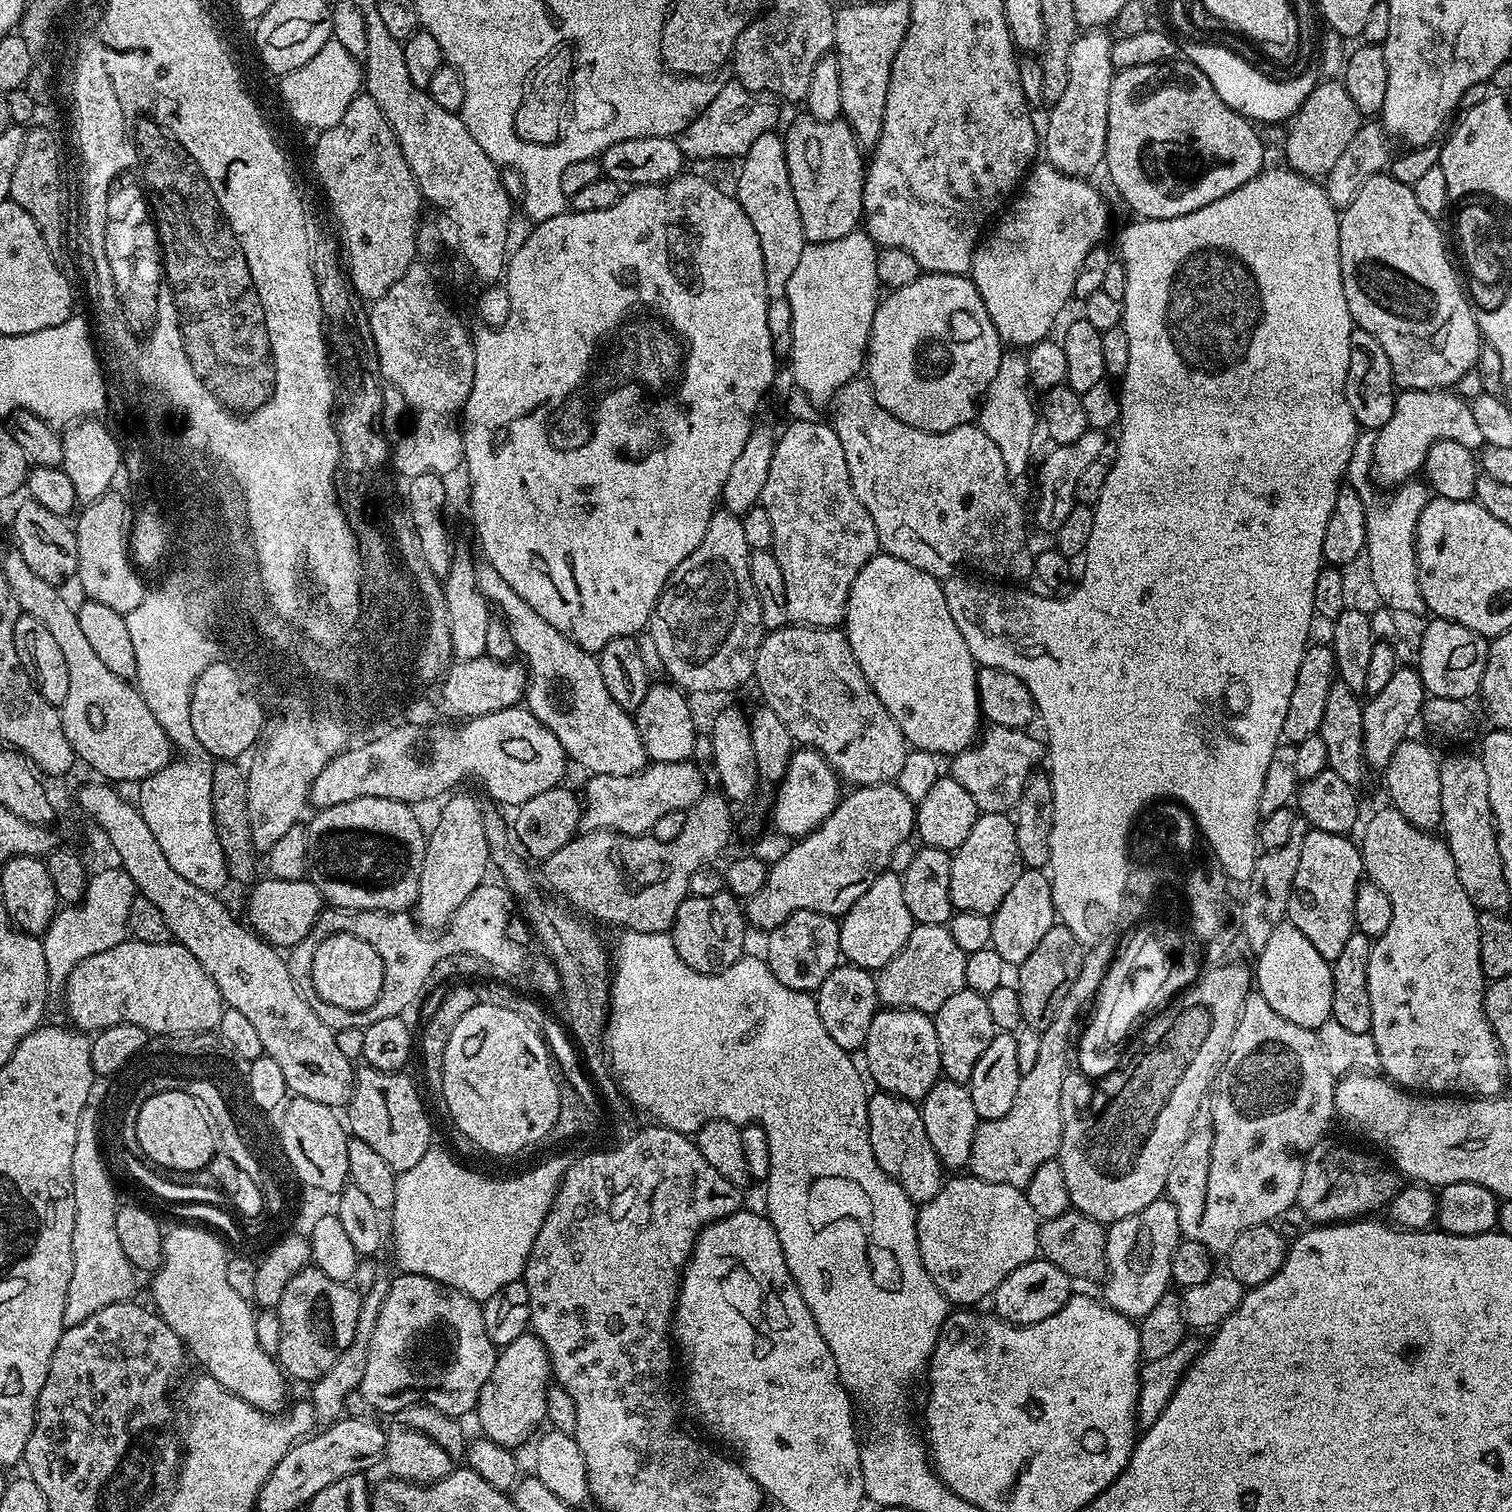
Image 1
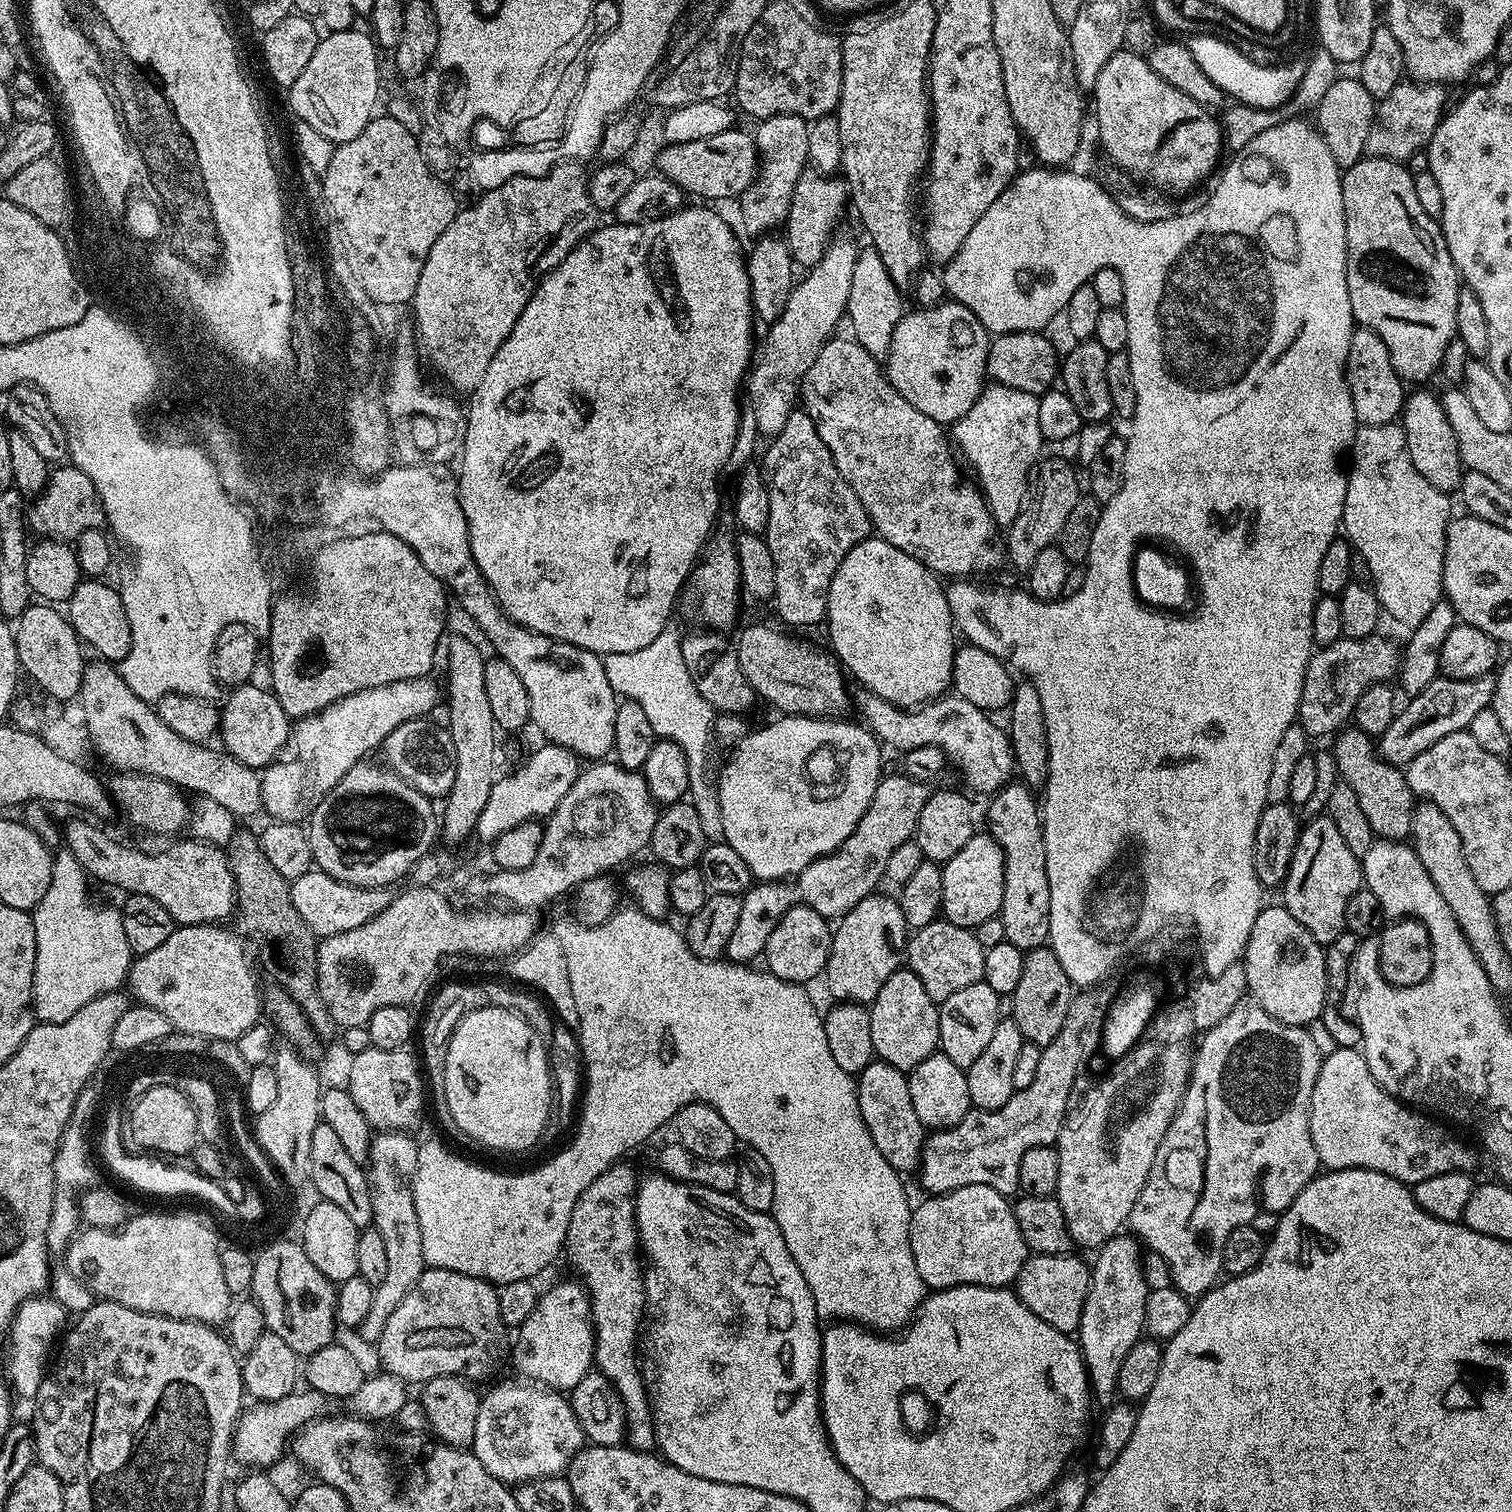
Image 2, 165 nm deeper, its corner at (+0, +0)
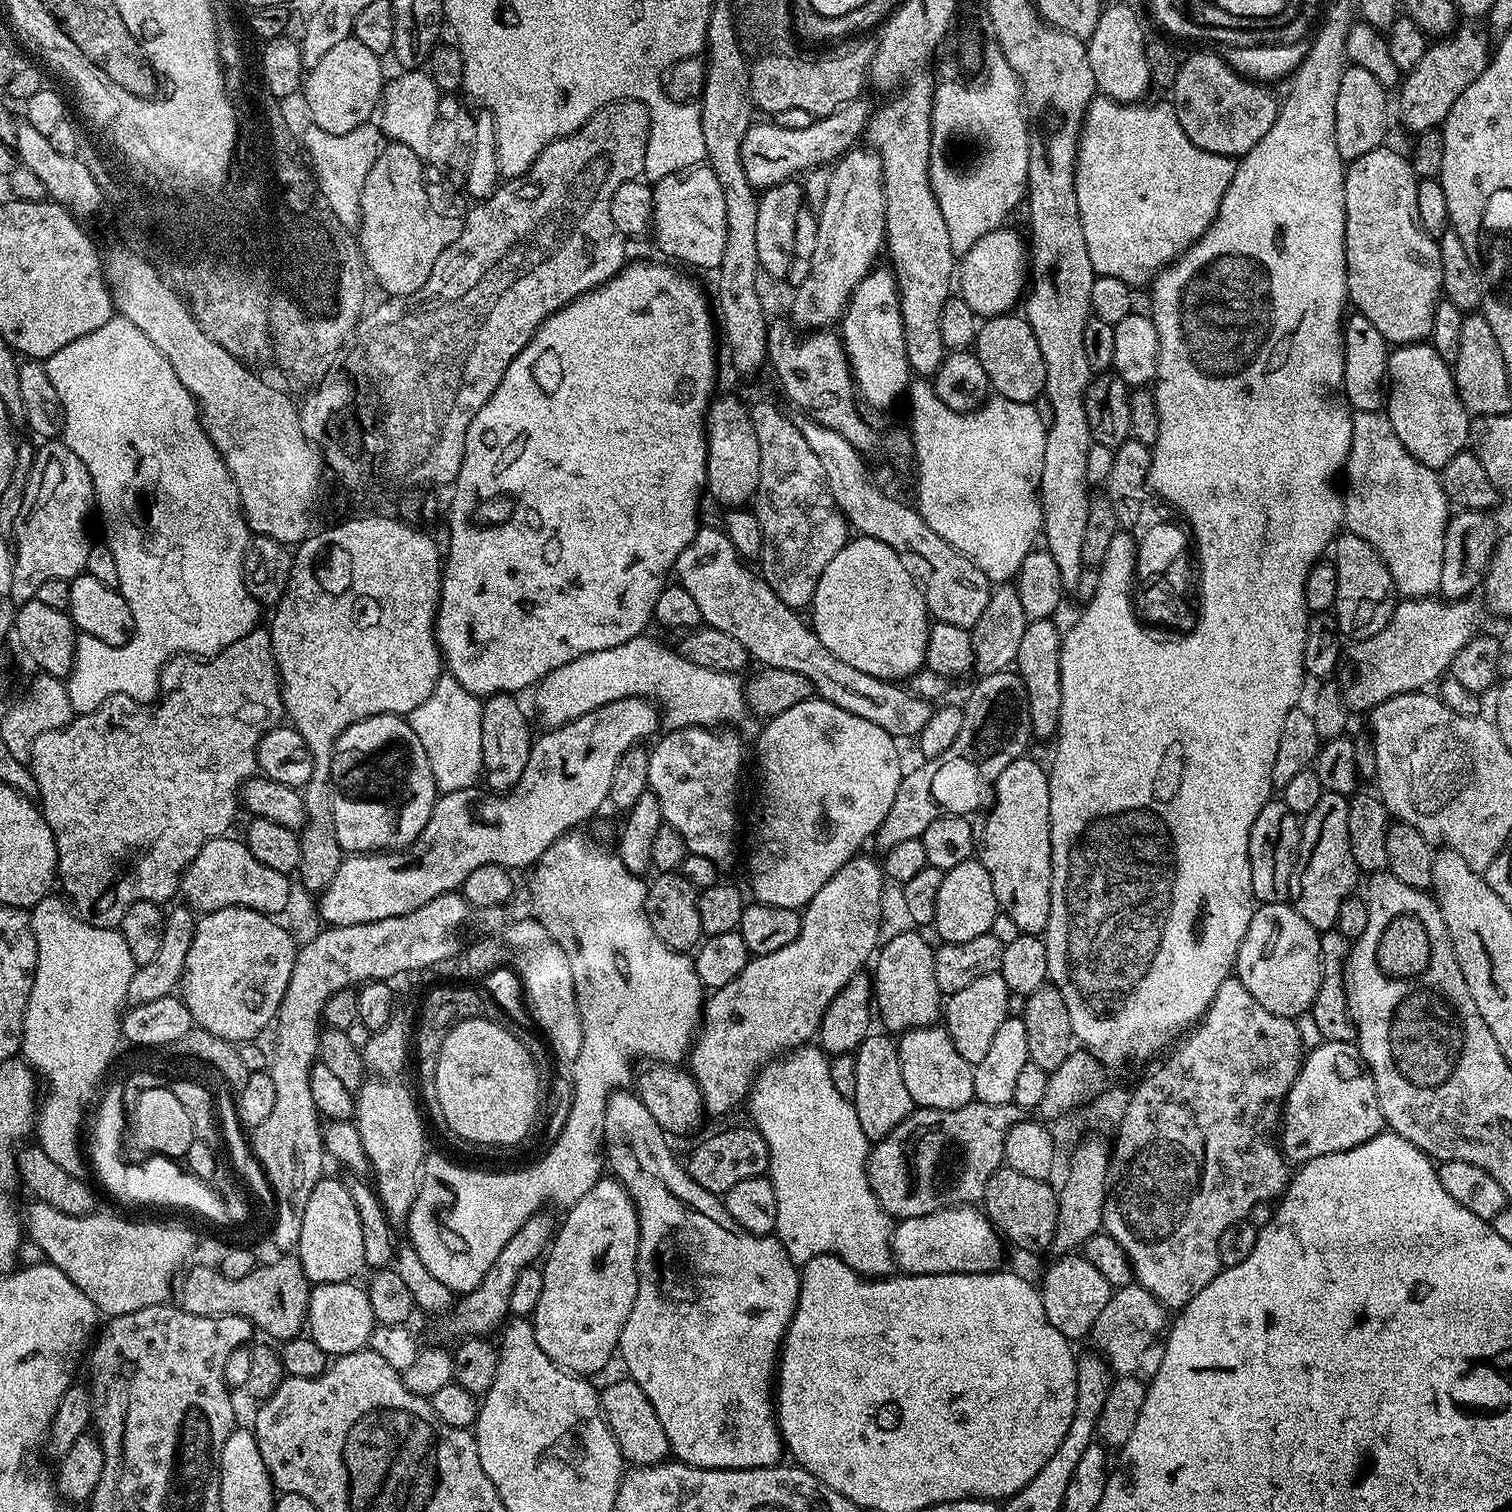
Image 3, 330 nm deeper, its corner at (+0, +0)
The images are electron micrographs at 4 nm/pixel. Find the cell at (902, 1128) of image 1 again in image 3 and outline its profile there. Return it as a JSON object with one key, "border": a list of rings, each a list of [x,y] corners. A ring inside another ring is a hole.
{"border":[[[869,1034],[854,1053],[858,1074],[854,1077],[854,1098],[850,1103],[856,1107],[862,1134],[870,1142],[886,1138],[914,1110],[910,1090],[906,1090],[906,1081],[902,1079],[899,1043],[891,1035],[883,1035]]]}

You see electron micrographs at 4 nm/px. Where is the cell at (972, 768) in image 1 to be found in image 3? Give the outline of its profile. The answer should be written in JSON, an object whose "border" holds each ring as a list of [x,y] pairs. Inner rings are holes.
{"border":[[[700,526],[697,527],[694,538],[688,543],[686,550],[678,554],[674,576],[678,584],[689,591],[691,597],[694,598],[695,605],[700,611],[701,621],[709,628],[722,630],[722,634],[730,634],[730,638],[738,638],[738,642],[742,642],[742,646],[748,651],[753,661],[761,660],[759,662],[761,665],[794,670],[794,674],[802,674],[802,678],[810,678],[812,691],[819,699],[830,702],[850,714],[858,714],[858,718],[866,718],[866,722],[874,722],[874,726],[882,726],[886,734],[897,738],[919,737],[922,726],[930,722],[934,711],[929,701],[922,699],[921,696],[912,695],[911,691],[899,683],[879,680],[870,674],[862,674],[862,670],[854,670],[850,662],[842,662],[842,658],[830,654],[830,650],[822,646],[818,634],[811,628],[809,621],[805,617],[803,620],[800,617],[803,615],[797,609],[786,606],[786,602],[782,602],[782,598],[778,598],[778,594],[770,590],[766,581],[753,569],[752,573],[744,564],[747,563],[736,555],[730,538],[723,530],[719,527]]]}

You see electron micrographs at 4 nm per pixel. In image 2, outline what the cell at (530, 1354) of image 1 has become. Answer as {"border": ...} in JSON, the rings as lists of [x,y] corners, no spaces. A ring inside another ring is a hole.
{"border":[[[556,1284],[549,1292],[541,1291],[530,1318],[522,1322],[510,1348],[512,1364],[524,1375],[521,1377],[525,1381],[547,1386],[561,1394],[578,1386],[594,1368],[596,1338],[588,1307],[590,1301],[587,1291],[576,1284]]]}

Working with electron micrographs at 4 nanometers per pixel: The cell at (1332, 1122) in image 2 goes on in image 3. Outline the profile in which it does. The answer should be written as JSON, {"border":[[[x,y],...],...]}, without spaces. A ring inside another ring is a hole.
{"border":[[[1324,1042],[1303,1057],[1298,1078],[1294,1086],[1290,1086],[1290,1094],[1284,1099],[1282,1123],[1278,1129],[1278,1147],[1289,1165],[1299,1166],[1319,1156],[1358,1148],[1382,1131],[1378,1098],[1365,1065],[1353,1053],[1352,1057],[1344,1051],[1348,1050],[1341,1050],[1331,1042]]]}

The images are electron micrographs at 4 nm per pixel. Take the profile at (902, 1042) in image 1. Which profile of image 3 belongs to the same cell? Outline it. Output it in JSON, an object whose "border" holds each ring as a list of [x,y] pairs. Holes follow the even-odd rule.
{"border":[[[900,932],[888,941],[883,941],[882,947],[875,953],[874,965],[874,1008],[878,1020],[885,1024],[892,1034],[912,1032],[915,1028],[927,1028],[935,1025],[942,1016],[942,993],[938,990],[938,978],[934,978],[934,958],[936,953],[933,945],[928,945],[916,932]]]}

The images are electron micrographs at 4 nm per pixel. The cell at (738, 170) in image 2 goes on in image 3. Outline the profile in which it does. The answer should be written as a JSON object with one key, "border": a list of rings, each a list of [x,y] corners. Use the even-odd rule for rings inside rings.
{"border":[[[867,99],[852,100],[846,106],[834,110],[834,114],[813,119],[810,126],[801,128],[783,128],[774,122],[760,124],[753,122],[742,138],[740,153],[746,178],[753,188],[765,190],[791,181],[795,172],[804,174],[817,166],[828,166],[840,159],[845,152],[857,147],[856,140],[865,135],[868,126],[870,107]]]}

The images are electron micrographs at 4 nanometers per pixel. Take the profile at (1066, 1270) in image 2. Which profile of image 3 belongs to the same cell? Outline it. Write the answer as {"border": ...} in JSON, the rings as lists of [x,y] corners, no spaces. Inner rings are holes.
{"border":[[[1064,1254],[1048,1268],[1044,1276],[1044,1284],[1039,1285],[1042,1306],[1046,1310],[1046,1318],[1050,1318],[1050,1326],[1058,1330],[1069,1342],[1077,1342],[1089,1335],[1092,1324],[1105,1309],[1113,1294],[1112,1285],[1090,1266],[1090,1262],[1080,1254]]]}

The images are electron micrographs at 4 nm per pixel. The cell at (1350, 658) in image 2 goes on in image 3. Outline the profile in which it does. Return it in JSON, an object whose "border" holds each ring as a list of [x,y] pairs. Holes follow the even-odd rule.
{"border":[[[1422,596],[1401,599],[1387,626],[1370,638],[1349,643],[1341,655],[1338,691],[1344,703],[1353,713],[1367,713],[1386,702],[1386,698],[1431,689],[1431,684],[1435,685],[1451,669],[1458,650],[1481,635],[1486,608],[1481,601],[1480,604],[1476,598],[1447,601]]]}

